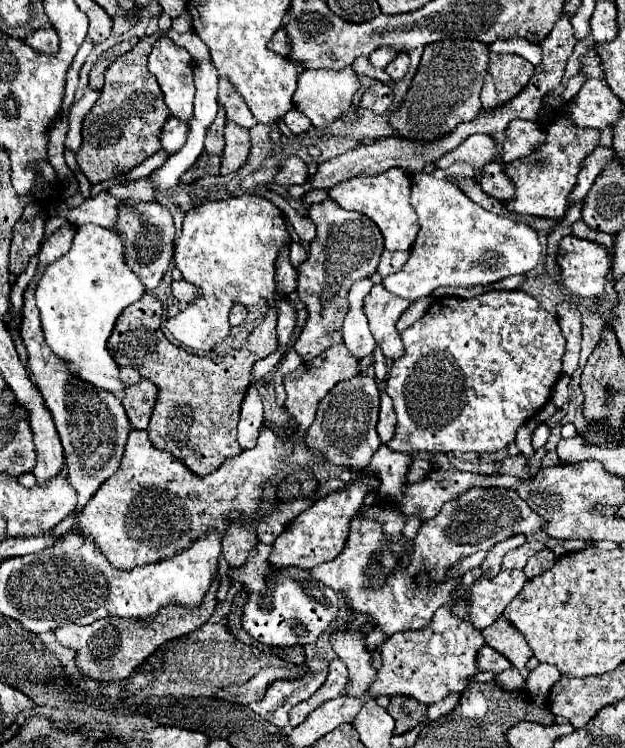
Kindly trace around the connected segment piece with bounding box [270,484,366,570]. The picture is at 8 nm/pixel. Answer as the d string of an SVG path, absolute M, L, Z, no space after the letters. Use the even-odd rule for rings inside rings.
M350 484L350 488L342 490L342 492L334 492L322 500L318 500L318 504L314 504L314 508L302 512L298 518L294 518L286 530L278 536L278 540L274 542L274 552L270 556L270 562L274 562L276 566L300 566L310 570L312 566L318 566L322 562L330 562L334 560L346 542L348 536L348 524L354 516L354 510L360 508L360 504L364 502L366 496L366 488L358 488L358 484Z

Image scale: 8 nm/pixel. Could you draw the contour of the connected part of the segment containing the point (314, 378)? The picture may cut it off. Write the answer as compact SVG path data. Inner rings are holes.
M340 342L340 344L330 346L326 352L322 352L322 356L316 356L314 360L304 362L300 368L296 368L294 372L284 376L284 390L286 390L284 406L288 408L288 412L292 414L292 418L298 424L298 430L296 430L294 438L306 434L308 426L314 420L314 412L318 408L318 400L322 400L322 396L326 396L326 392L330 388L334 388L338 382L348 380L348 378L352 378L356 374L360 374L360 360L350 354L346 344Z

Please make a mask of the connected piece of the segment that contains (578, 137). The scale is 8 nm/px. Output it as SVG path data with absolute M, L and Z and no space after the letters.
M566 102L560 106L560 112L556 116L556 122L548 126L546 142L534 150L532 154L514 160L504 162L504 174L508 174L510 180L514 180L516 194L514 200L502 201L502 206L508 212L516 212L522 216L538 216L538 218L550 218L558 220L568 210L568 196L576 184L576 176L582 168L582 160L598 146L600 130L596 128L574 128L570 120L566 118Z

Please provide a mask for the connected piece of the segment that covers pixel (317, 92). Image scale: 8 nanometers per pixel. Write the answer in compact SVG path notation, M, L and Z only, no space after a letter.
M344 68L342 72L306 70L298 80L298 88L292 96L292 102L314 126L326 126L332 124L352 104L352 96L356 90L360 90L360 82L358 74L352 68Z

